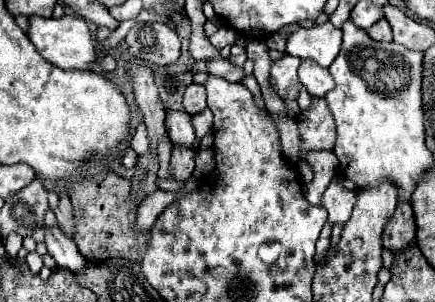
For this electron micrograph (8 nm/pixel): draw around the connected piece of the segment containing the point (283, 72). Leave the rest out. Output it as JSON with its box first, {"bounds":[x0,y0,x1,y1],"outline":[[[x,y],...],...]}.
{"bounds":[271,55,301,99],"outline":[[[283,55],[271,67],[273,87],[283,99],[295,99],[299,93],[299,77],[297,77],[299,63],[301,63],[299,57]]]}

